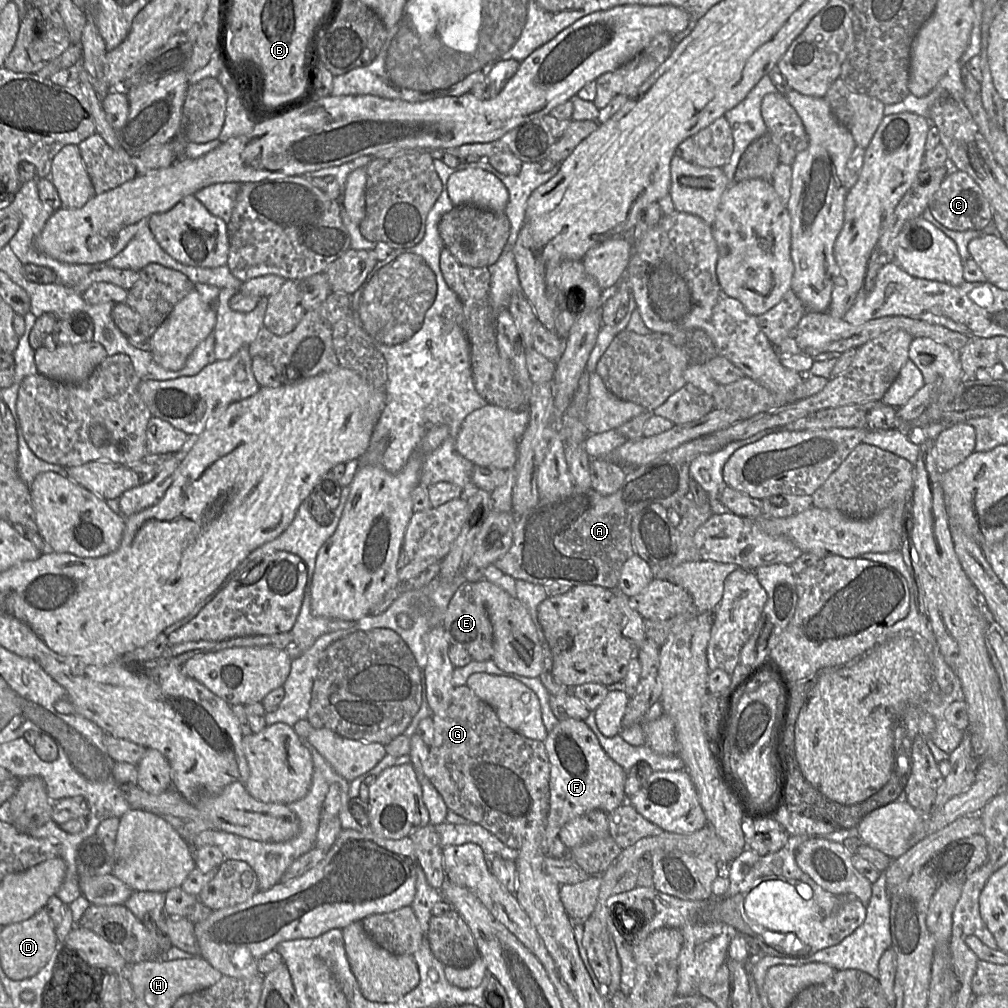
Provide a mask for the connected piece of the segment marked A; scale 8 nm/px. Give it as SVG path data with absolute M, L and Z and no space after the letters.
M710 434L694 439L670 450L646 465L626 470L621 487L613 494L603 496L593 488L575 486L569 494L540 498L538 503L525 511L517 520L510 549L492 565L516 580L545 585L558 582L570 587L594 585L615 590L621 568L634 552L631 523L633 517L645 507L658 503L671 509L673 503L683 496L690 496L689 467L701 454L716 452L728 443Z

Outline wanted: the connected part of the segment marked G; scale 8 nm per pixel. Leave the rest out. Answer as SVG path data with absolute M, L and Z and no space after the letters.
M466 685L454 687L448 709L444 714L432 714L431 718L434 724L434 740L433 744L429 747L428 759L423 765L425 776L443 798L449 812L457 814L467 819L469 822L487 829L505 844L507 850L510 850L510 852L517 852L533 821L545 822L545 828L547 825L550 801L550 765L544 741L529 739L508 728L499 720L494 709L477 697Z

